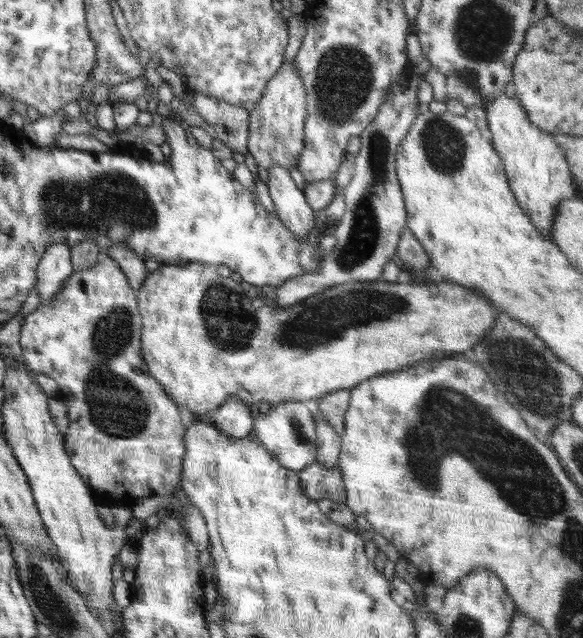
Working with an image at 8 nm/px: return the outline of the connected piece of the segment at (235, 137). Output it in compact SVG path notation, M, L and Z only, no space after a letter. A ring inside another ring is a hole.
M190 93L192 108L215 130L217 138L232 152L245 154L248 148L249 112L235 104L217 100L205 93Z

